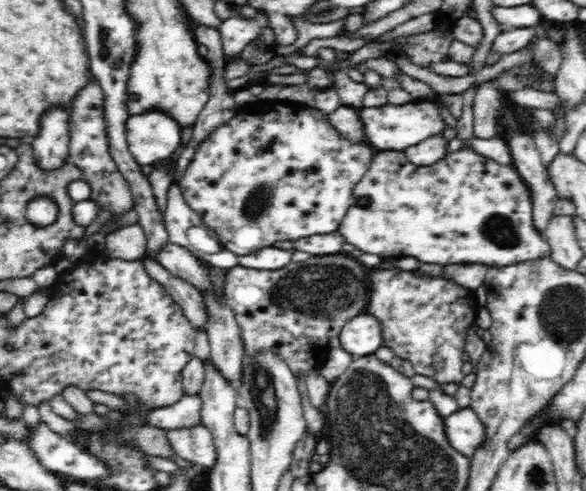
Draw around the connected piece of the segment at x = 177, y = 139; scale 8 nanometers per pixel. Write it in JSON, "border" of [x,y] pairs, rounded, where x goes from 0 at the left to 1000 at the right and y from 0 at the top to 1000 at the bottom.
{"border":[[[276,228],[222,236],[215,263],[218,305],[241,336],[294,318],[311,293],[312,259]]]}

